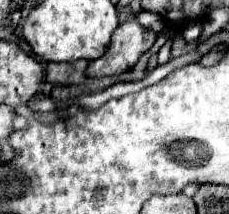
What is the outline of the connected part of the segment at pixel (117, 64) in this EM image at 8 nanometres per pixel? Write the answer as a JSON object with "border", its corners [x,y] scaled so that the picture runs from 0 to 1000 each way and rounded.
{"border":[[[581,75],[572,93],[555,93],[511,131],[459,262],[389,290],[371,355],[450,364],[450,355],[511,355],[563,327],[572,308],[598,299],[616,252],[633,252],[668,215],[677,178],[686,159],[624,131]]]}

